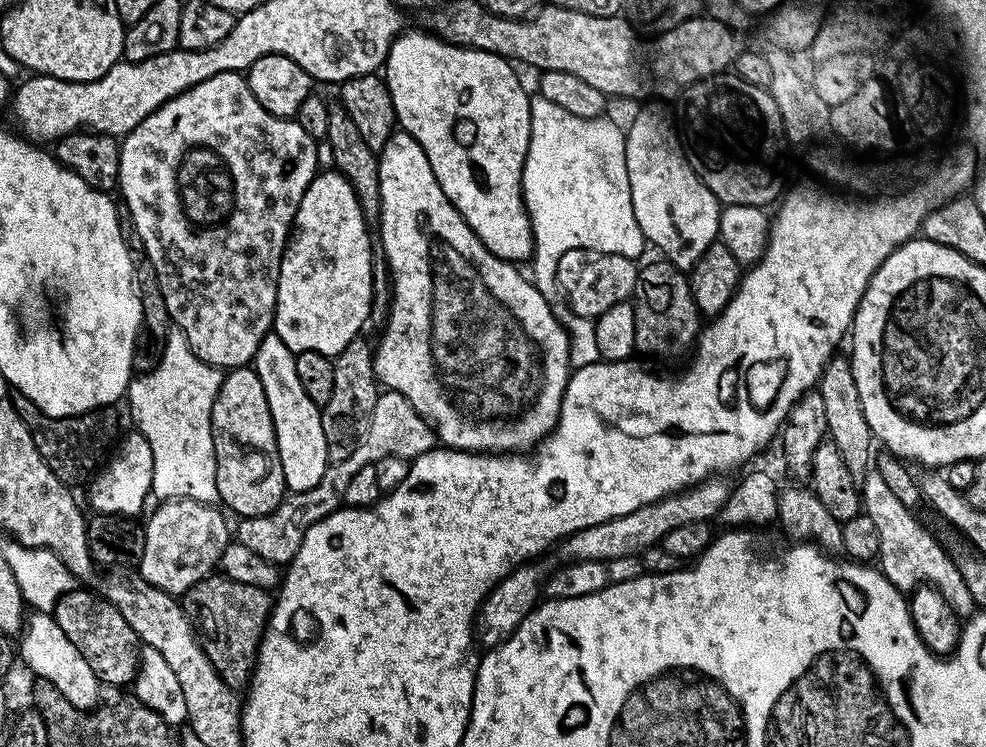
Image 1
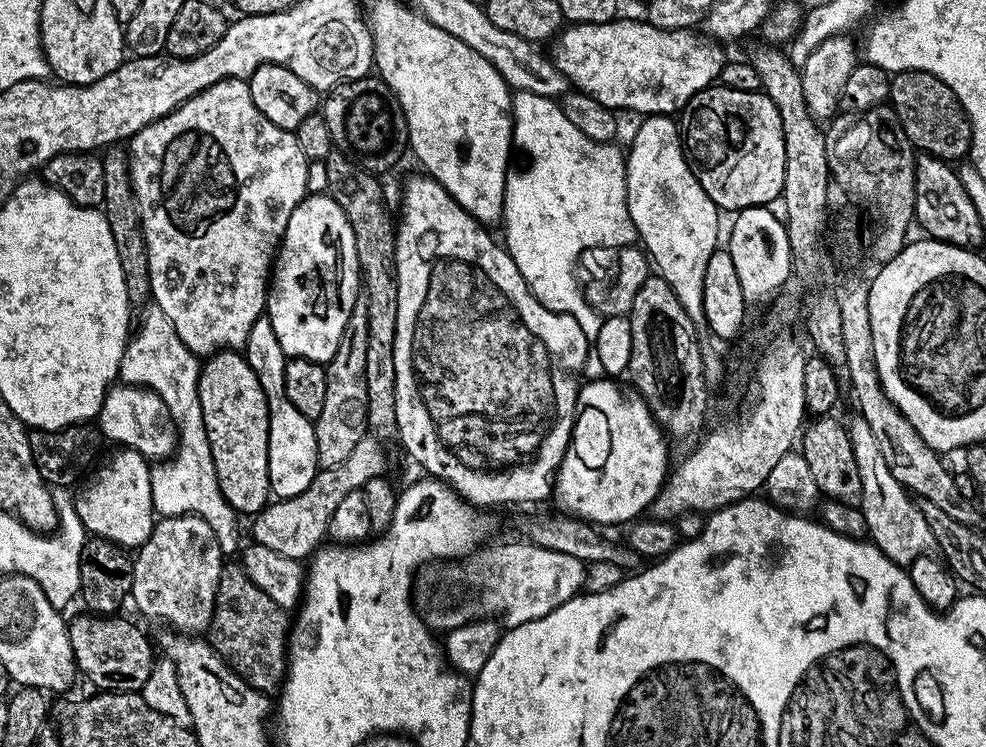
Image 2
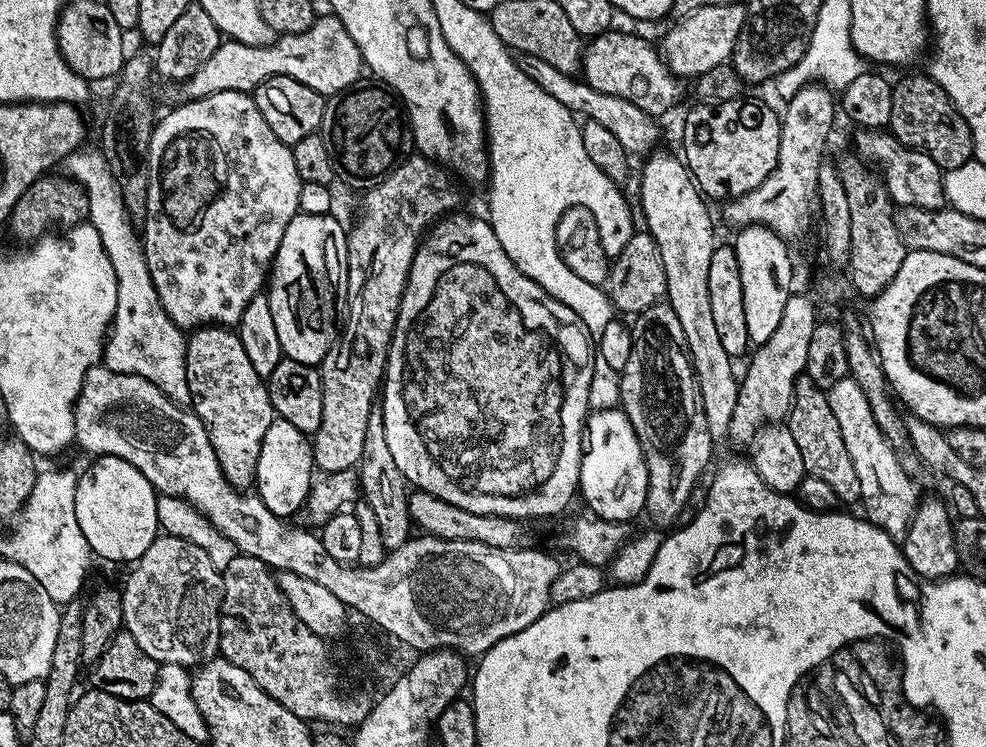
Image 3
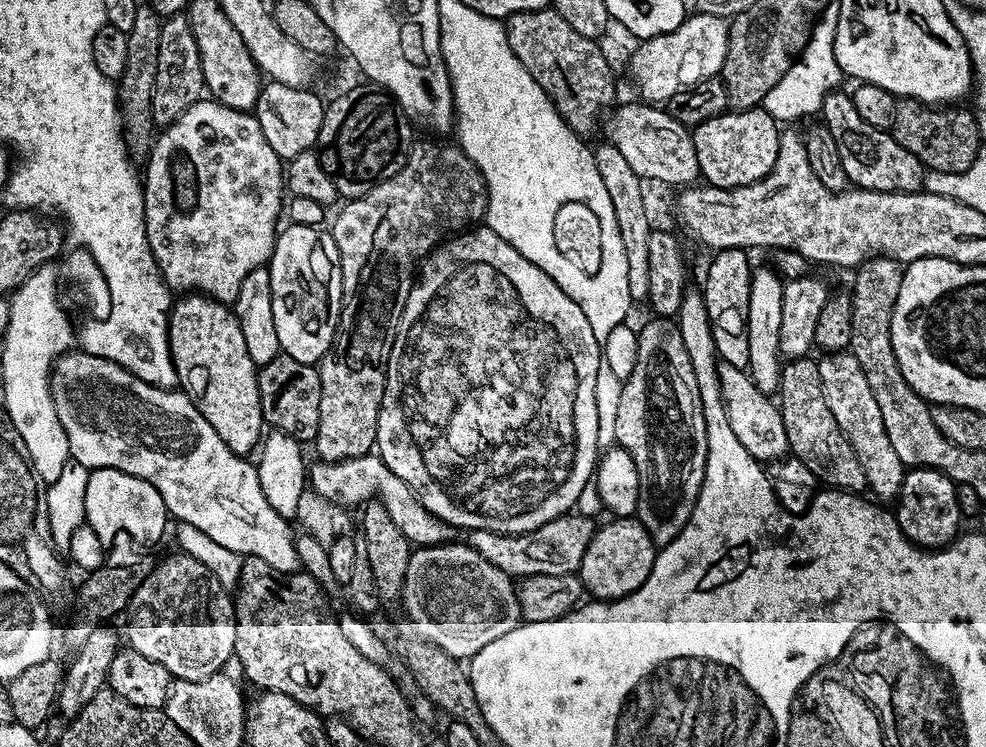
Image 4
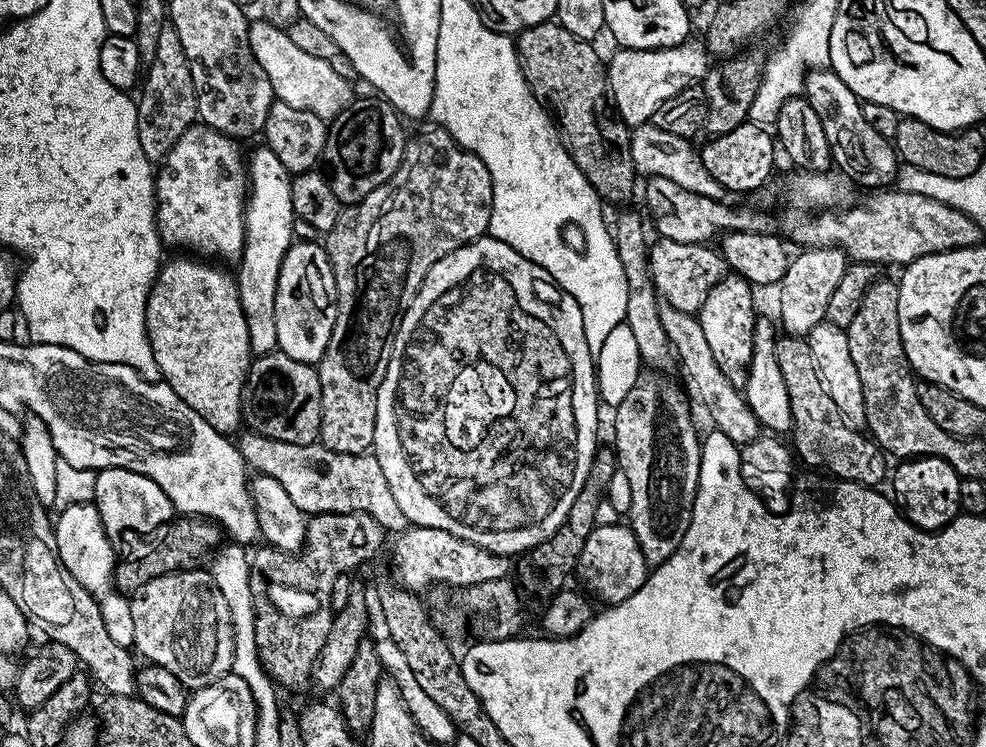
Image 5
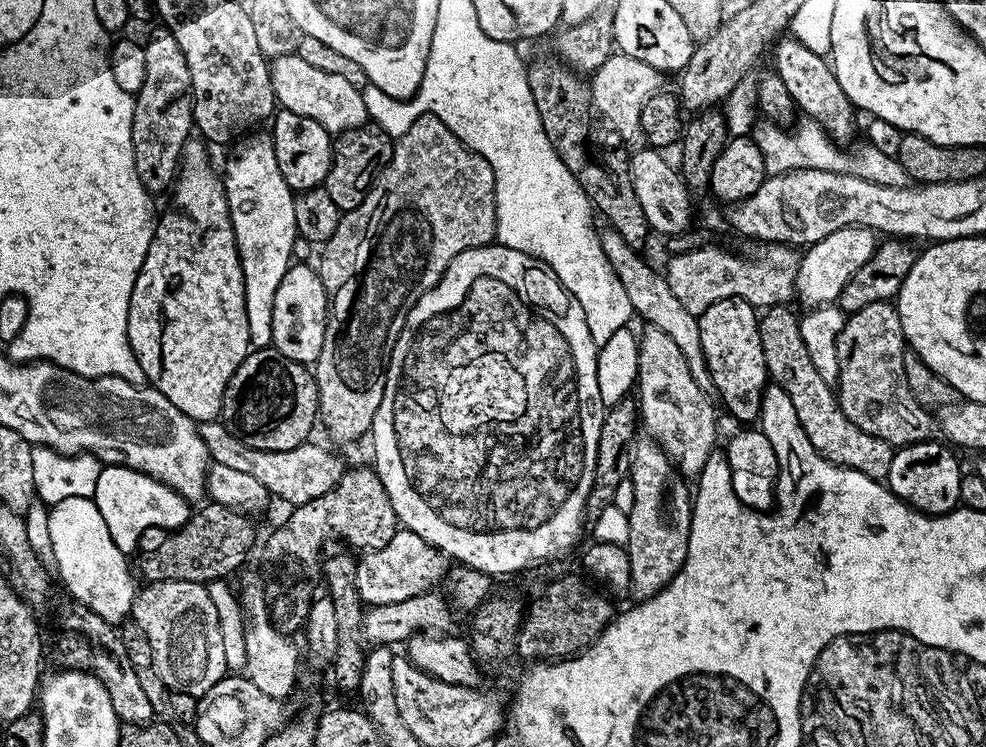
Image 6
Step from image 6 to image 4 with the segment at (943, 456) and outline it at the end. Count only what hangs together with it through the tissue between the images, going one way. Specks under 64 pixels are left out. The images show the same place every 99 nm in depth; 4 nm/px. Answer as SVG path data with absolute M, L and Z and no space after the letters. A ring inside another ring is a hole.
M933 468L905 471L900 494L894 504L894 515L902 534L906 534L911 544L925 550L935 550L948 547L961 535L962 517L958 510L956 486L950 477Z

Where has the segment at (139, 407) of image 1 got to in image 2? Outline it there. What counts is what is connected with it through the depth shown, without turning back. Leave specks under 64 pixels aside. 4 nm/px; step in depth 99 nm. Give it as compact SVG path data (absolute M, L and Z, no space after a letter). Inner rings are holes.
M155 302L149 303L143 309L144 317L140 320L140 329L131 333L128 349L120 363L119 379L128 386L149 388L162 402L166 402L169 414L176 423L176 451L171 457L157 463L152 468L152 506L157 517L165 516L200 516L212 529L220 543L220 551L229 554L241 547L240 528L236 525L238 513L226 502L222 490L218 486L218 474L214 470L214 462L210 454L210 442L206 438L206 422L202 418L202 402L200 401L200 369L201 361L178 338L170 318L162 314Z

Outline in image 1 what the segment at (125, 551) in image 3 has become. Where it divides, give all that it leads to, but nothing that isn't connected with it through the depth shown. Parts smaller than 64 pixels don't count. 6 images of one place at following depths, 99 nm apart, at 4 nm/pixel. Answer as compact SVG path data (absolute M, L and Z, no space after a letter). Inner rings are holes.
M129 431L124 441L111 453L110 459L93 475L87 489L88 500L92 503L92 512L102 516L139 517L144 503L150 500L152 479L154 478L154 450L150 450L150 442L141 432ZM117 451L117 452L116 452ZM116 452L116 453L115 453ZM109 463L109 464L108 464ZM108 464L108 465L107 465ZM92 488L92 489L91 489Z

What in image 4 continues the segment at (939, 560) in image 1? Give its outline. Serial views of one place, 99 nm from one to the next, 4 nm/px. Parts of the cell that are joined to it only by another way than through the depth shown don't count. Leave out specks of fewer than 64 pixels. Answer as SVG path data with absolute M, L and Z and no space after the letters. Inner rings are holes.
M850 350L834 352L819 361L822 378L822 394L826 394L826 406L830 406L830 414L834 414L834 422L842 430L842 434L850 442L858 462L862 462L862 470L866 474L867 491L877 501L895 501L900 494L904 481L906 465L898 458L890 438L886 438L886 425L882 423L882 413L878 411L878 402L874 393L866 383L866 374L862 374L862 366L858 366L858 358Z

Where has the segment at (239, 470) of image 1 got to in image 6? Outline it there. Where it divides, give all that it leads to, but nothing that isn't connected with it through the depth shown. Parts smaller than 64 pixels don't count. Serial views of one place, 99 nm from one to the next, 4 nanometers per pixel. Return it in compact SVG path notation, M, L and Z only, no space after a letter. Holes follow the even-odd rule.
M190 138L184 144L170 192L173 208L156 221L152 248L146 250L128 311L128 341L142 366L145 381L170 398L182 414L197 422L212 422L221 415L226 386L250 351L240 255L228 216L224 181L221 173L212 169L207 150L205 141L200 138Z

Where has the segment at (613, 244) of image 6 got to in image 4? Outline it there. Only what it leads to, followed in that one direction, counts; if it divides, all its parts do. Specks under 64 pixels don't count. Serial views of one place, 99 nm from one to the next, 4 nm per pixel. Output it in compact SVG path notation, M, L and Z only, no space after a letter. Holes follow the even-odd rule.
M719 361L717 365L726 418L730 422L730 430L734 430L734 438L738 438L738 442L742 442L742 446L746 446L748 453L758 461L783 460L789 455L788 439L777 401L771 395L758 390L747 371L724 361Z

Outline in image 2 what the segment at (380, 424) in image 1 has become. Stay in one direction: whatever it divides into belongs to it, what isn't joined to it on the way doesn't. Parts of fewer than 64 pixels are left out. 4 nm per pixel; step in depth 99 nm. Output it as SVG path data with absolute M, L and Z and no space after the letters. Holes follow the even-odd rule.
M365 434L362 442L346 457L346 462L338 462L333 468L320 468L305 492L285 500L273 499L261 512L255 513L251 517L251 539L286 558L307 561L325 543L328 527L342 498L351 491L363 489L370 478L385 475L384 452L380 448L383 448L381 441Z

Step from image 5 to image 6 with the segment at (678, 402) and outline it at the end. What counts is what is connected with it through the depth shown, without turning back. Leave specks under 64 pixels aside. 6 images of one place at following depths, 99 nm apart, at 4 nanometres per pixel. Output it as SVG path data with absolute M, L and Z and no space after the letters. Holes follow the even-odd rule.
M644 438L637 443L632 451L632 471L630 479L634 486L634 506L628 511L630 534L626 549L630 562L631 595L636 595L637 601L648 600L654 594L661 592L678 574L684 564L690 542L690 526L692 525L692 502L694 499L690 488L687 488L685 477L676 471L667 454L660 449L659 444Z

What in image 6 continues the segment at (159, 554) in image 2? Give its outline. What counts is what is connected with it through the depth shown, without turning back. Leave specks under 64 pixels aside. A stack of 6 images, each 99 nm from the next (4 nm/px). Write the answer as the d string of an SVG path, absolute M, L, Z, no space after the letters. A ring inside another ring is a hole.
M181 580L145 583L137 591L130 616L150 638L152 664L173 693L185 692L199 698L224 679L228 672L226 649L222 646L218 610L214 610L205 585Z

